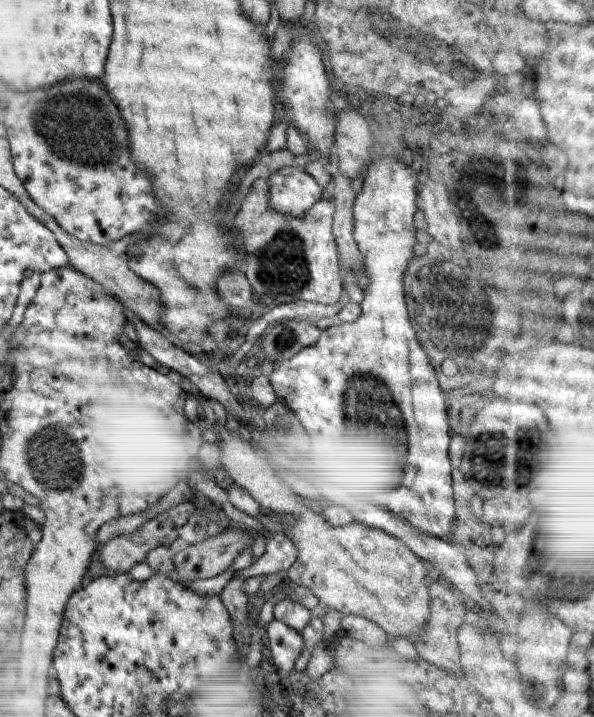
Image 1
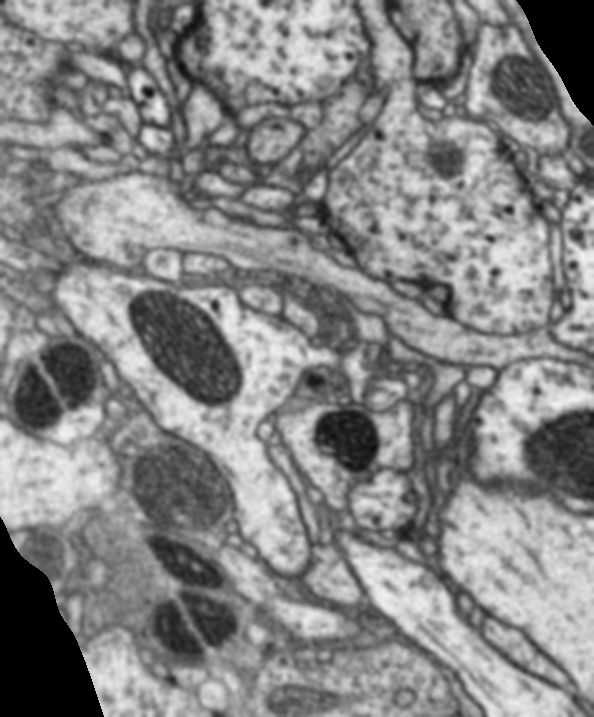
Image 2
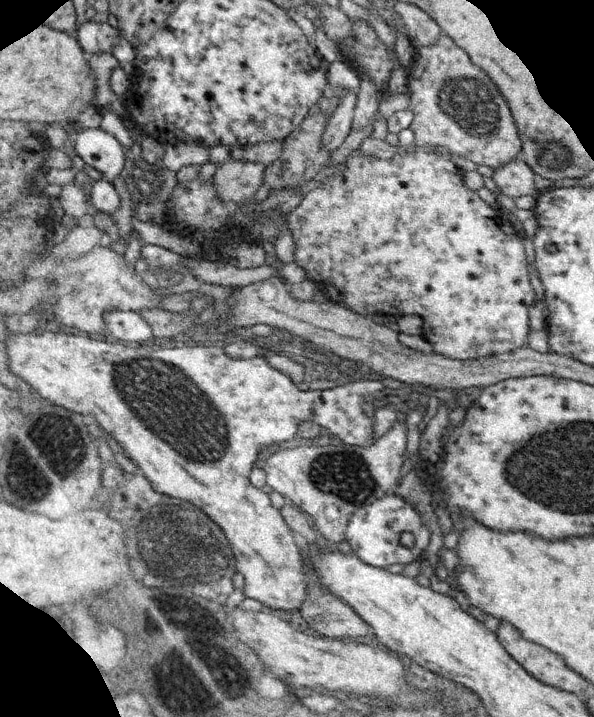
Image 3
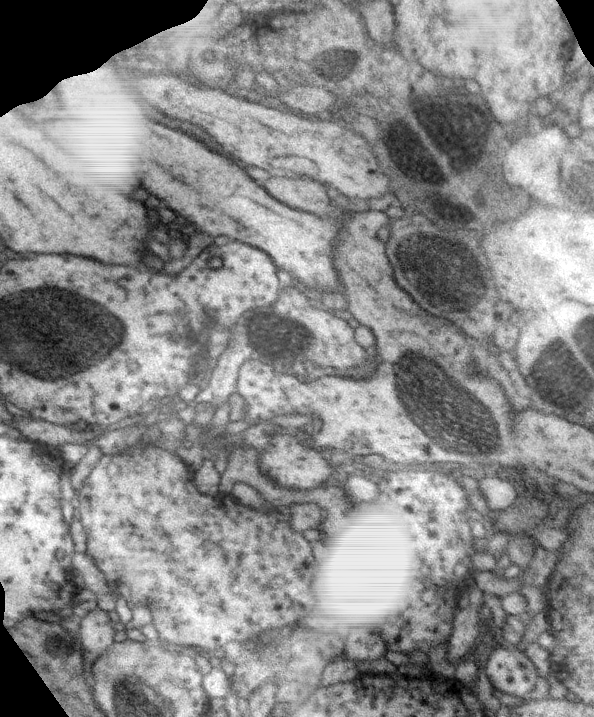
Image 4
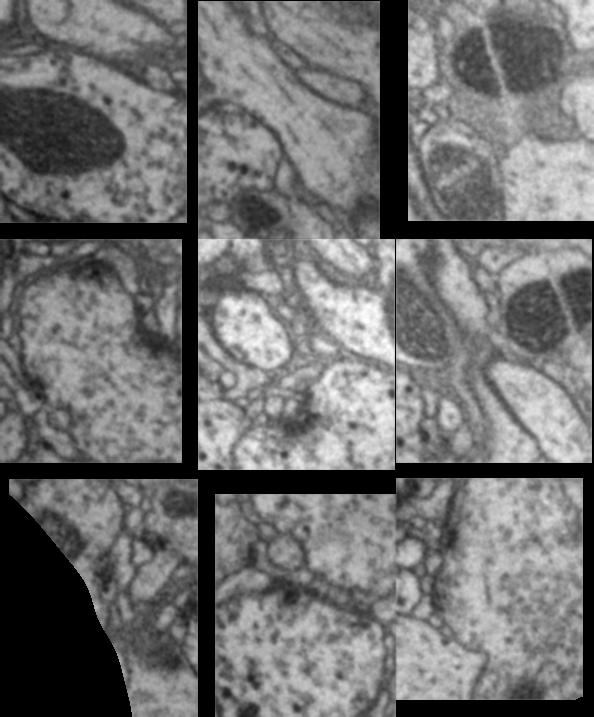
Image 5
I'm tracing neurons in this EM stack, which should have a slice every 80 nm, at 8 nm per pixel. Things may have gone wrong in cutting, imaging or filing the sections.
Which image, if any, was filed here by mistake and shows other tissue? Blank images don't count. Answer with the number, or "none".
none

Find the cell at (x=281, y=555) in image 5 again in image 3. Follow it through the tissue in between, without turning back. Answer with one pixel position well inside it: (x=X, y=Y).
(x=237, y=182)

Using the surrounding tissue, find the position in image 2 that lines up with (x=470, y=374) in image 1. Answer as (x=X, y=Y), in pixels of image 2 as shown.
(x=130, y=441)

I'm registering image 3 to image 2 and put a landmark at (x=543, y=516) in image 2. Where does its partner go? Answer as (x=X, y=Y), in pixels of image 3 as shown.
(x=544, y=532)

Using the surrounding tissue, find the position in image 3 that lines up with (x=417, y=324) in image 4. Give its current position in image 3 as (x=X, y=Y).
(x=205, y=490)

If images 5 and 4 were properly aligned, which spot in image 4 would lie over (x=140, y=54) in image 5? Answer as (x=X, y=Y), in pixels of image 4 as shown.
(x=112, y=236)

